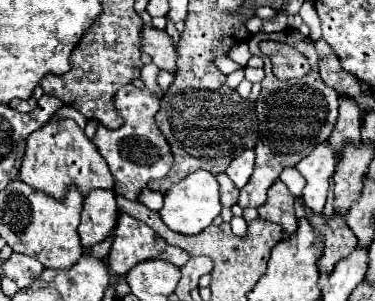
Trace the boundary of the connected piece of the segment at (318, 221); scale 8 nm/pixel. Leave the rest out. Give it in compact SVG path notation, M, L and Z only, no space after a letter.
M306 209L306 217L310 219L312 227L316 227L320 237L324 239L324 253L318 259L318 269L320 269L320 273L330 273L338 259L350 255L350 251L352 251L352 247L356 247L358 239L350 231L350 227L346 225L346 221L340 213L324 217L324 215L310 213Z

